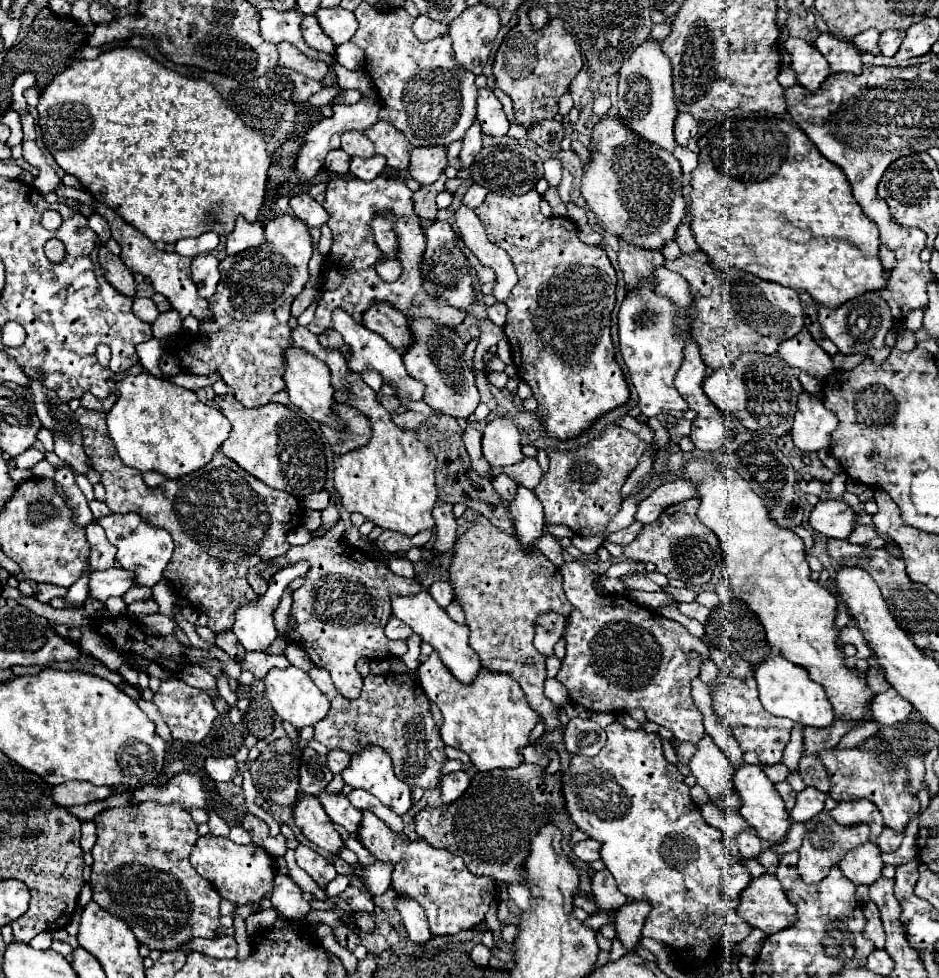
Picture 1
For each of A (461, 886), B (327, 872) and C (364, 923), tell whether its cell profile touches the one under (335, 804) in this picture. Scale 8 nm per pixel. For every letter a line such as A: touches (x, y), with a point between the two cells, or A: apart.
A: touches (359, 825)
B: apart
C: apart

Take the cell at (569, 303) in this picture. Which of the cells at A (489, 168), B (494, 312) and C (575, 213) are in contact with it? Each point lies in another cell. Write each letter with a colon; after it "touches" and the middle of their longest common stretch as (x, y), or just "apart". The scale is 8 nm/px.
A: touches (512, 194)
B: touches (506, 314)
C: touches (572, 221)

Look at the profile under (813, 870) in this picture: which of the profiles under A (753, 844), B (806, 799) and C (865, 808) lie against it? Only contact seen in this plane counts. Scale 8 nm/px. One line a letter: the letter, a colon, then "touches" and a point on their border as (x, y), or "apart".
A: apart
B: touches (814, 816)
C: touches (850, 826)

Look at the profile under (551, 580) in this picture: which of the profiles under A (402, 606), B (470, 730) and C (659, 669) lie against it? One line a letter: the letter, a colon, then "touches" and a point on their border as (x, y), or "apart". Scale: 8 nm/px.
A: touches (471, 645)
B: touches (519, 688)
C: touches (564, 592)

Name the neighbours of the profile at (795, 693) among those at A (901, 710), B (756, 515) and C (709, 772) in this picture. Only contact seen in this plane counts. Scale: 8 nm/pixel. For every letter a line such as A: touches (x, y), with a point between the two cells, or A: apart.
A: apart
B: touches (810, 679)
C: apart

